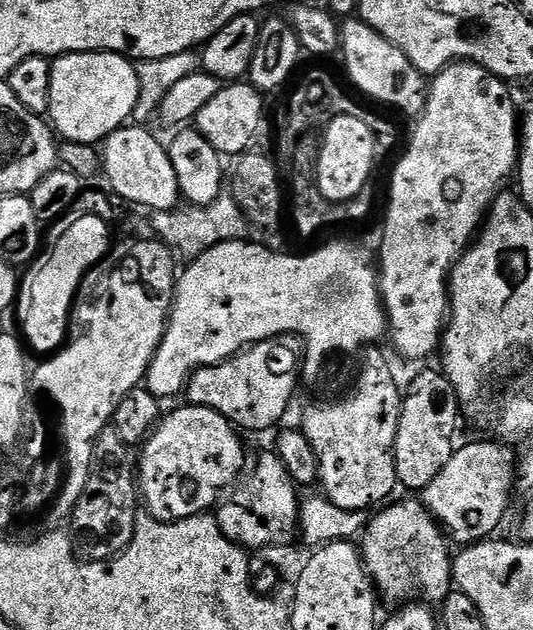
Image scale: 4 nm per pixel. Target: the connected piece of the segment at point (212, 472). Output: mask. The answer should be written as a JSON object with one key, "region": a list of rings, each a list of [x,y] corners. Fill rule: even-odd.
{"region":[[[184,403],[167,417],[148,434],[139,450],[138,493],[157,521],[199,517],[217,504],[219,489],[227,490],[245,472],[241,434],[218,411],[191,403]]]}

